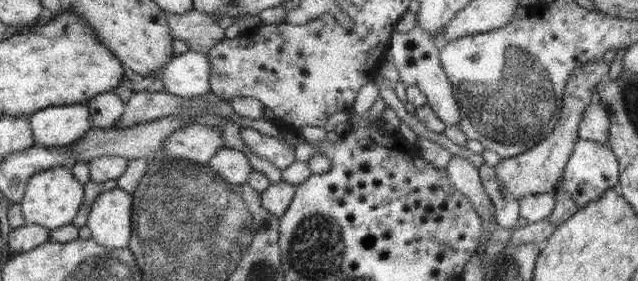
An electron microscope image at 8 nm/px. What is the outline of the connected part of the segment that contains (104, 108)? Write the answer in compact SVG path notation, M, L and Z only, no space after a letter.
M112 91L95 96L87 107L91 112L92 127L109 129L123 117L125 101Z

